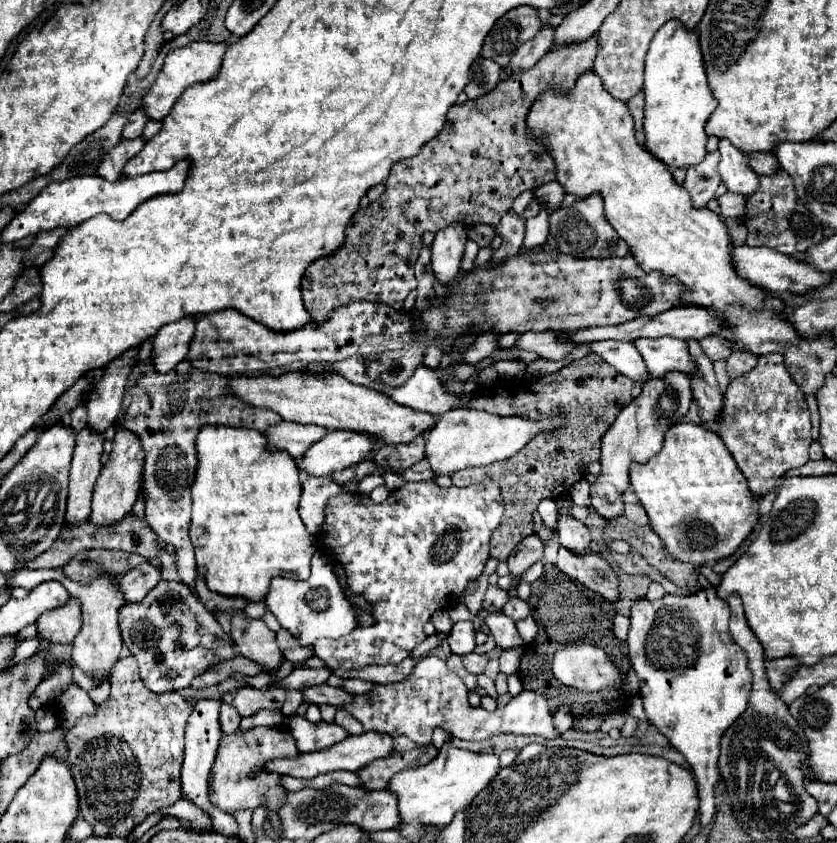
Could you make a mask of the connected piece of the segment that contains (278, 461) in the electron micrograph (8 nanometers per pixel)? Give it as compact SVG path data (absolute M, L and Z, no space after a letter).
M204 425L196 439L196 479L192 483L192 525L190 525L190 539L196 551L196 565L198 573L206 579L208 587L222 595L240 595L250 601L262 601L268 593L268 585L272 577L294 577L294 579L308 579L310 575L310 557L316 551L316 537L310 535L298 515L298 503L302 495L302 485L298 479L298 467L292 455L284 455L284 451L270 451L266 443L266 435L254 429L242 429L242 427L226 427L226 425Z

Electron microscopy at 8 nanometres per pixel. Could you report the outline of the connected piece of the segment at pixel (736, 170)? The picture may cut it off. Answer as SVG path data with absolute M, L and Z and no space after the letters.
M720 139L720 177L726 183L728 191L740 195L752 195L758 187L758 175L748 167L744 153L738 147L732 147L728 139Z

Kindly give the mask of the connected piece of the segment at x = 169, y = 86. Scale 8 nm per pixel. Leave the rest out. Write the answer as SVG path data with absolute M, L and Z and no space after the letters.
M192 41L186 47L178 47L176 51L170 51L164 59L162 71L158 73L156 83L150 87L150 91L144 97L144 109L150 119L164 119L170 109L174 107L176 99L184 93L184 89L196 85L196 83L206 83L214 79L214 75L220 73L222 67L222 57L228 49L228 43L208 43L208 41Z

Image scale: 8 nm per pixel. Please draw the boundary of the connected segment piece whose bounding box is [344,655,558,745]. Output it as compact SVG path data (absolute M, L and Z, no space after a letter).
M424 655L416 661L414 671L400 683L376 685L366 695L356 695L352 703L344 705L362 725L364 731L378 731L390 737L406 735L418 745L428 745L432 741L434 727L448 729L458 739L478 741L500 733L514 735L540 735L544 739L558 737L554 727L554 715L548 707L548 699L536 691L522 691L512 697L504 707L496 711L486 711L482 707L472 707L468 703L468 689L462 679L452 673L442 659L436 655Z

